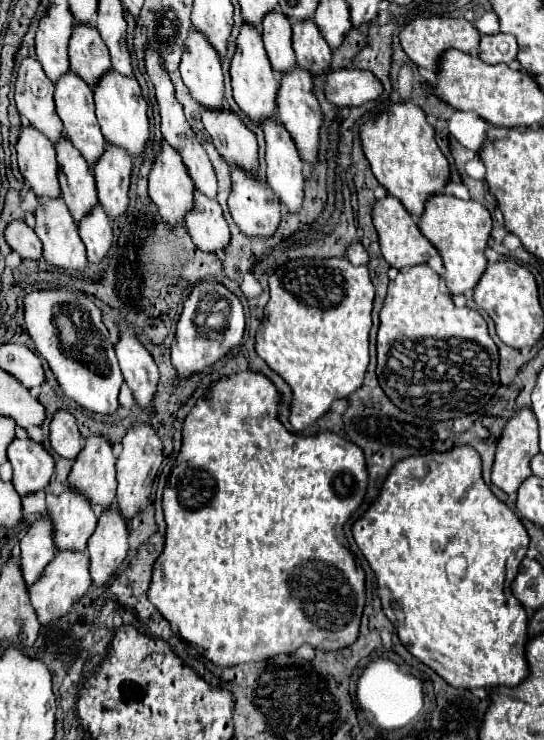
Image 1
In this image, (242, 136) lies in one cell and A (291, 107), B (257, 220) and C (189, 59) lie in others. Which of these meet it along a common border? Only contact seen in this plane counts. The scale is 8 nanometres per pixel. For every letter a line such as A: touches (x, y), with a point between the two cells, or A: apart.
A: apart
B: touches (243, 168)
C: touches (213, 109)

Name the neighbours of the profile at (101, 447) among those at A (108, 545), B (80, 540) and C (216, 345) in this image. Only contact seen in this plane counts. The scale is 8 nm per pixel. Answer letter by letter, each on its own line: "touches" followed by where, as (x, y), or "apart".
A: touches (106, 507)
B: touches (84, 496)
C: apart

